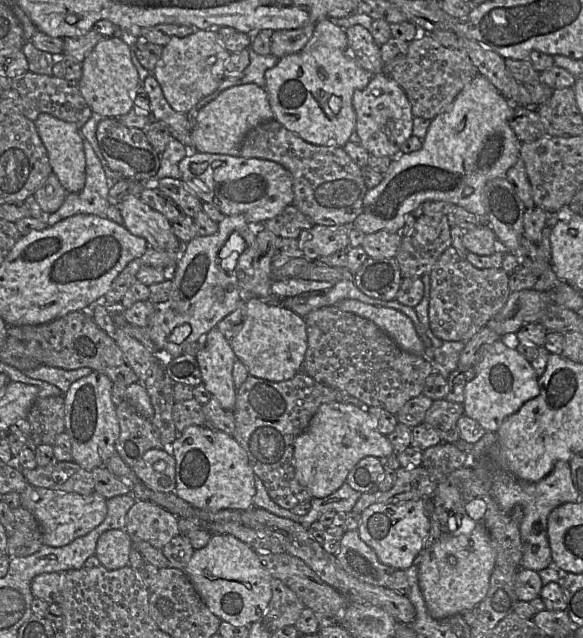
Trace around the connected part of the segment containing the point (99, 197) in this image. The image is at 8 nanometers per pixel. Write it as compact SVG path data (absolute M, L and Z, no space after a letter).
M86 140L83 143L86 159L85 185L79 192L68 193L61 207L56 212L47 215L49 226L78 214L105 216L113 182L109 180L91 144Z

